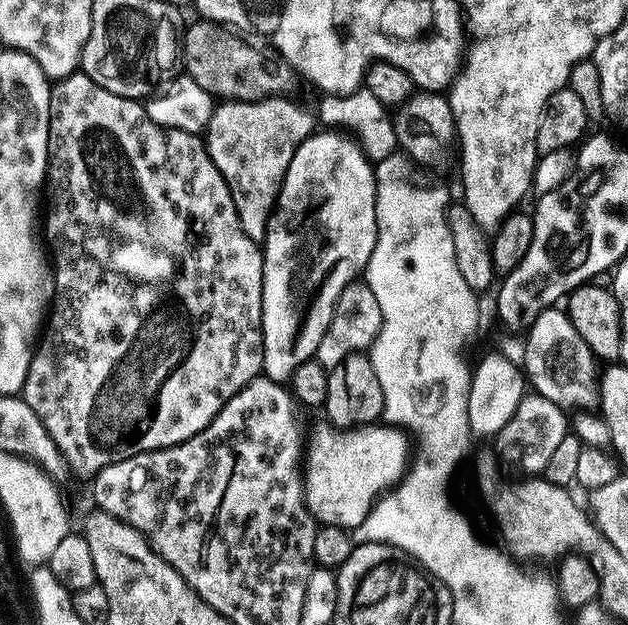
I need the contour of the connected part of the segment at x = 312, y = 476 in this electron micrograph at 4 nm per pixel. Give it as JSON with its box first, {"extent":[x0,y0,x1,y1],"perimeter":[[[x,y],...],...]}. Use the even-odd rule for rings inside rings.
{"extent":[303,424,411,532],"perimeter":[[[388,424],[352,428],[324,425],[315,427],[313,435],[310,438],[308,435],[307,438],[307,453],[303,458],[305,505],[321,526],[342,526],[353,532],[359,524],[363,524],[363,520],[373,508],[373,503],[401,481],[411,458],[411,442],[406,431]]]}

